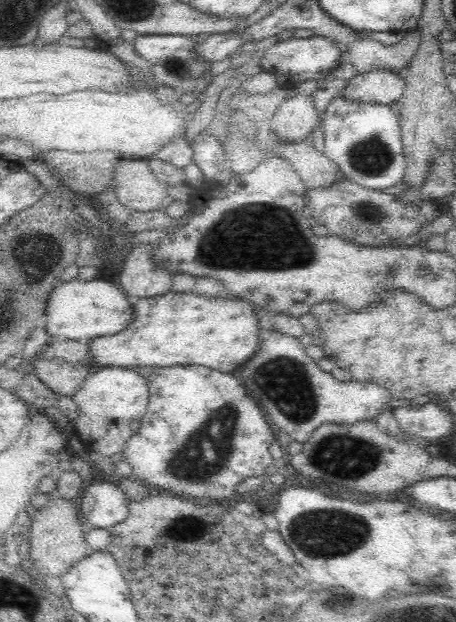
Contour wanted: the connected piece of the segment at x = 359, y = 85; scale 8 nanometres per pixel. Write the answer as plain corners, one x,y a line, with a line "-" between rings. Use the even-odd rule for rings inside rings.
374,69
358,72
342,89
350,101
370,104
391,105
398,102
405,92
406,81
393,69

